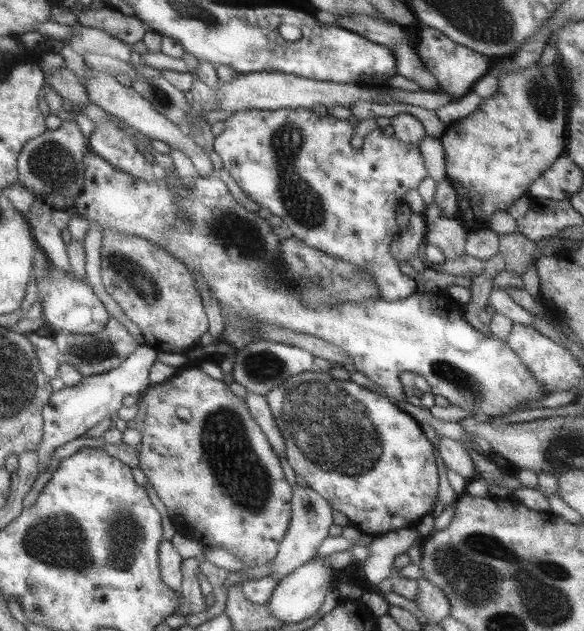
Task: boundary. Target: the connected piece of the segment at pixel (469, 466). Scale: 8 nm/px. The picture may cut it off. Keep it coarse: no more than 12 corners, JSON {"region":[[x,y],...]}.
{"region":[[441,437],[436,452],[468,481],[477,477],[462,440]]}

